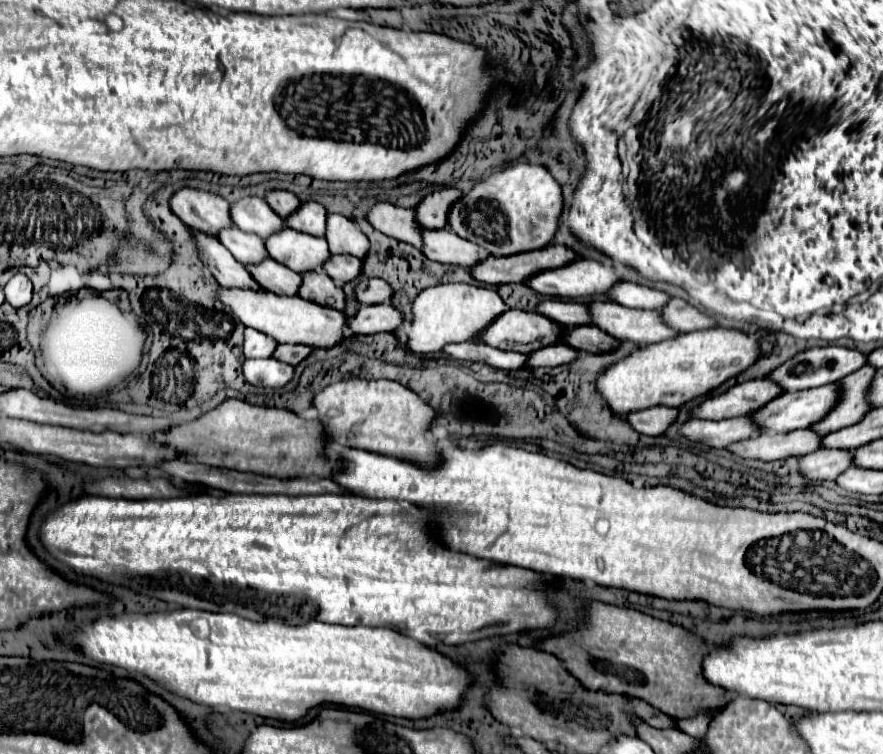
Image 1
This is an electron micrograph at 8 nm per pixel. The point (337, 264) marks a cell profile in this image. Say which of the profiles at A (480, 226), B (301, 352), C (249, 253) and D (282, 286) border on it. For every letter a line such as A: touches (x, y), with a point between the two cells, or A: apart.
A: apart
B: apart
C: apart
D: apart

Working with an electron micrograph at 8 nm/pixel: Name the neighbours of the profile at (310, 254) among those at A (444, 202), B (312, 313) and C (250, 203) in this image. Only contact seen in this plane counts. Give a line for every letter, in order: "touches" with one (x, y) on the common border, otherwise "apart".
A: apart
B: apart
C: touches (274, 231)

